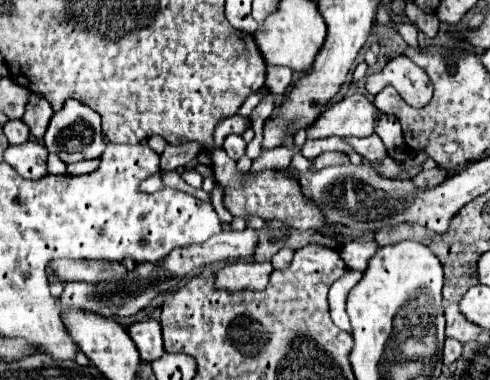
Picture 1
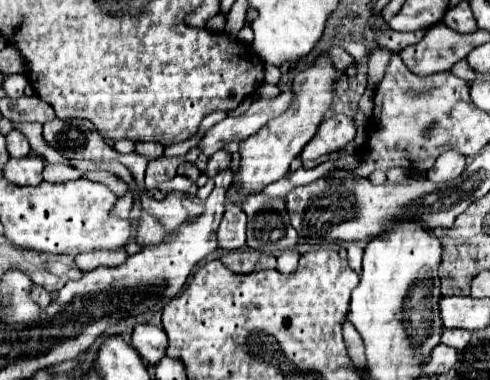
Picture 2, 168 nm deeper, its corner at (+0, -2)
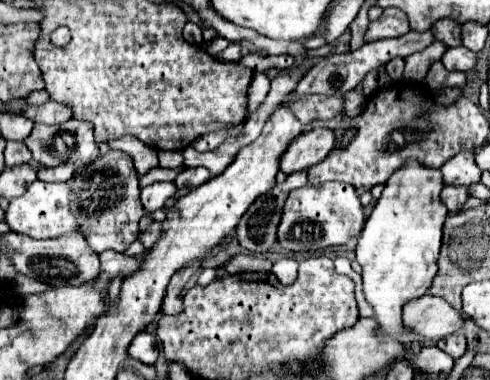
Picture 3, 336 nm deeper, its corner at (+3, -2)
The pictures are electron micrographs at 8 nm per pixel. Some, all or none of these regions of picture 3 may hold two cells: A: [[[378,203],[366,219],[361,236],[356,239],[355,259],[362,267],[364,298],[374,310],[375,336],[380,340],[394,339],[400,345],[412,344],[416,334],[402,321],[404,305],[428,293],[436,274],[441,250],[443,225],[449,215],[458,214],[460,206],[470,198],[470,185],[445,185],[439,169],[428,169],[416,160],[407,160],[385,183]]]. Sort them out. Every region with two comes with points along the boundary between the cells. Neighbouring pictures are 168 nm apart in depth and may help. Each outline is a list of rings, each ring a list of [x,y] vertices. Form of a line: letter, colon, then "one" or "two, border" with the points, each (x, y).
A: two, border (445, 185), (439, 192), (439, 199), (449, 214)

